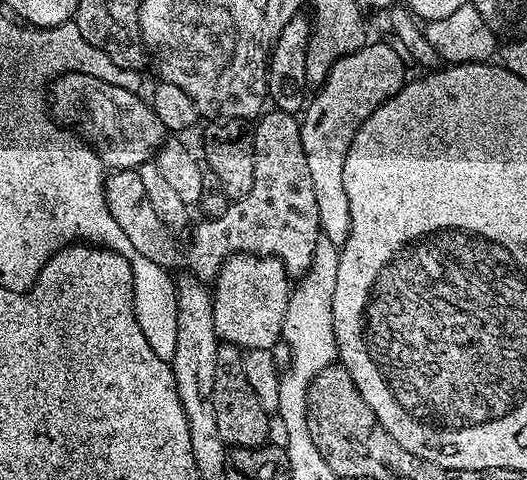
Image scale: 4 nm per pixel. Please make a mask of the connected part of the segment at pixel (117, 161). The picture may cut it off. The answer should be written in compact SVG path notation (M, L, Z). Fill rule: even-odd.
M69 71L49 84L48 110L55 123L73 129L94 148L103 168L132 171L142 163L151 162L168 139L165 125L142 97L137 91L112 85L94 75Z

